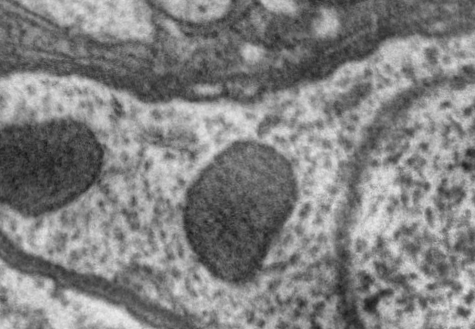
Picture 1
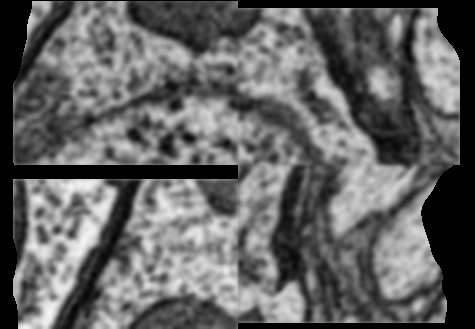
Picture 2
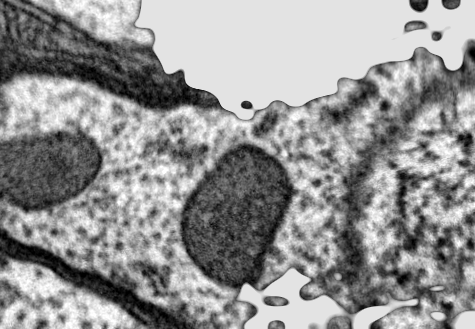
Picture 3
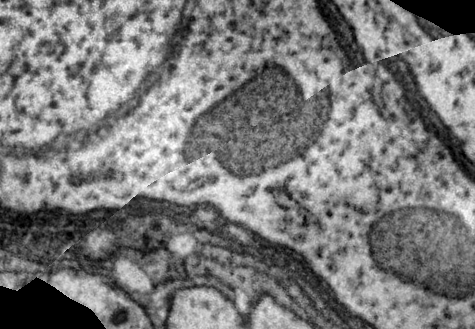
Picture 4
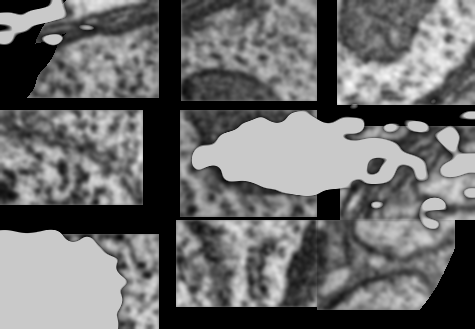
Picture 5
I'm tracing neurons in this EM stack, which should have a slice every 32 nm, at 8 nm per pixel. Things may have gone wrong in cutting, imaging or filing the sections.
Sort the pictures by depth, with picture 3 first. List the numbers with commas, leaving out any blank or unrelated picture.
3, 4, 1, 5, 2

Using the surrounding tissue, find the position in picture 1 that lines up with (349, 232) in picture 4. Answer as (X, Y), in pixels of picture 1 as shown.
(116, 145)

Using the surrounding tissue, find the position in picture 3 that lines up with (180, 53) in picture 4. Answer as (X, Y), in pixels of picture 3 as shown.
(335, 244)

